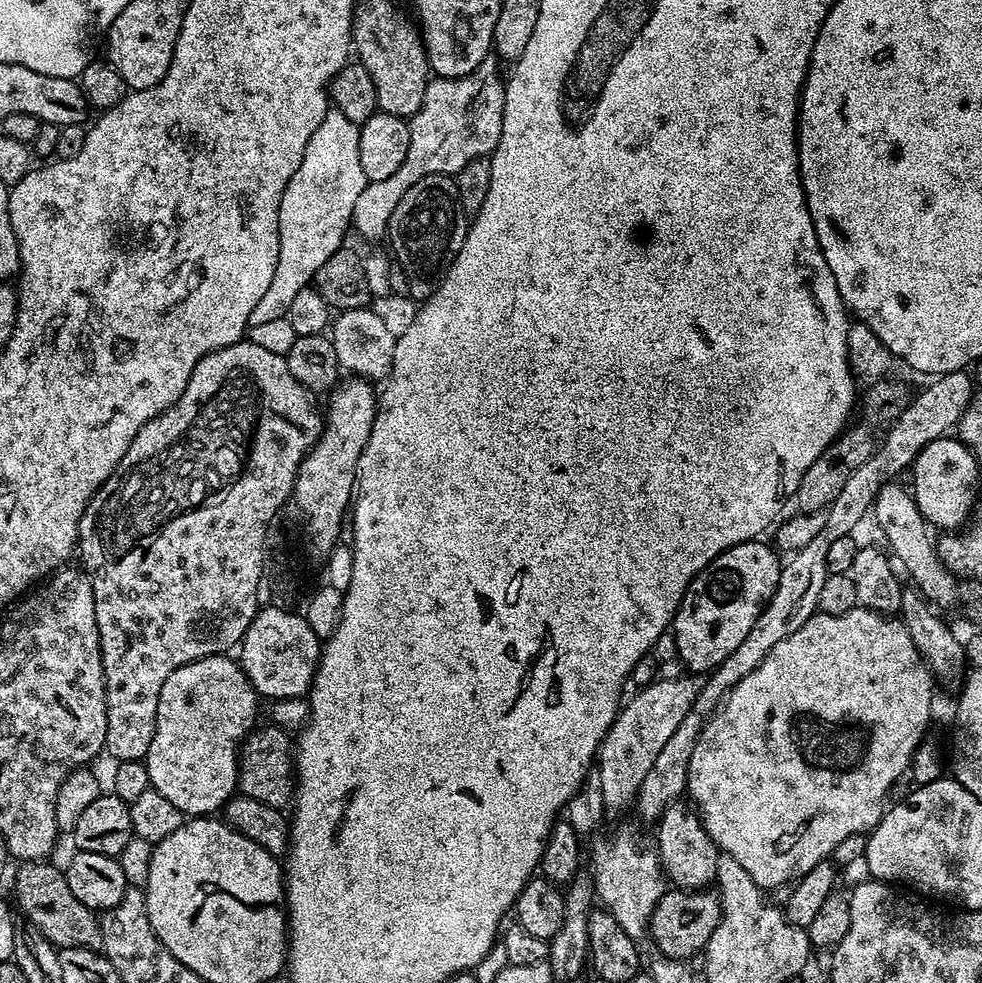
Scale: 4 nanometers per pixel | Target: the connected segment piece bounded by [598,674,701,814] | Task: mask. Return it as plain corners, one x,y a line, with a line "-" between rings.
681,674
678,677
668,679
656,678
651,684
633,691
632,697
627,697
626,703
616,714
616,720
610,726
604,741
600,743
598,753
598,771
602,782
602,798
604,799
605,813
624,812
633,807
636,803
636,795
642,786
642,778
646,778
650,766
654,766
658,754
662,751
662,746
674,735
674,730
678,730
682,718
692,711
692,703
696,701
696,696
700,693
701,681
692,674

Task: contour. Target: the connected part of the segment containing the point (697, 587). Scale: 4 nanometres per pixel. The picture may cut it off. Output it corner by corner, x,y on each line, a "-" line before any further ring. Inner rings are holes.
757,538
727,548
690,582
670,625
676,640
676,656
689,673
708,674
726,662
738,650
742,638
750,634
750,626
758,622
758,614
762,614
778,586
782,567
777,549
764,542

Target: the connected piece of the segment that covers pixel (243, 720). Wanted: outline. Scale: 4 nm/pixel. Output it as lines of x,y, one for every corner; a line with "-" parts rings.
228,654
195,660
174,670
174,674
166,678
158,698
154,738
150,742
146,763
151,787
162,794
162,798
174,802
174,806
178,806
185,817
219,813
237,791
242,741
257,723
256,700
258,701
258,693
246,678
243,668

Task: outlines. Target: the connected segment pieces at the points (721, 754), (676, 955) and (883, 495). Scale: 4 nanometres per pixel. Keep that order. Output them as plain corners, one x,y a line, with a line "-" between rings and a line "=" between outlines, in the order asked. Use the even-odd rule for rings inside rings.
863,606
851,608
846,614
837,616
817,611
806,622
806,626
802,626
802,630
794,630
790,638
782,638
782,642
778,642
778,646
774,646
774,650
770,650
770,654
766,654
766,658
762,658
762,662
754,666
746,678
742,678
728,691
720,707
705,719
698,742
694,742
694,754
690,754
688,767
687,795
692,796
693,802
697,804
695,807
700,823
721,853
734,858
734,862
738,862
738,866
742,866
742,870
754,878
757,886
771,890
779,884
791,885
814,870
818,862
829,859
834,846
838,846
842,838
850,838
859,832
867,833
884,817
884,799
892,783
909,771
916,748
926,740
924,731
932,720
932,684
932,671
922,653
914,646
902,619
=
673,887
654,906
654,914
648,923
650,940
656,943
655,951
672,960
691,961
710,942
710,934
720,921
720,897
712,890
685,890
=
900,482
884,484
880,487
880,493
876,495
874,513
878,524
885,531
887,547
891,555
896,560
900,559
901,566
912,575
911,583
916,592
937,609
943,610
942,608
950,607
956,600
957,577
953,576
950,569
944,567
940,555
936,553
933,537
928,537
930,525
918,510
916,498
911,491
905,485
903,488

